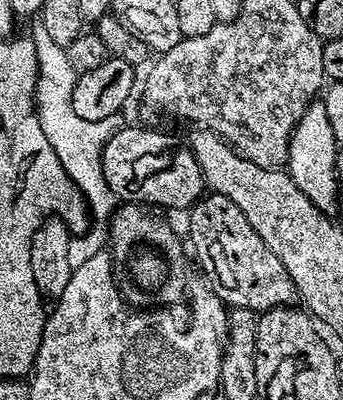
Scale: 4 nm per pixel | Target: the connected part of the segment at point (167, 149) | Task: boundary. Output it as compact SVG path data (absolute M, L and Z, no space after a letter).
M123 125L104 145L102 164L108 185L122 203L148 203L159 209L171 207L185 212L207 190L206 179L189 146L174 135L161 135L146 127Z

